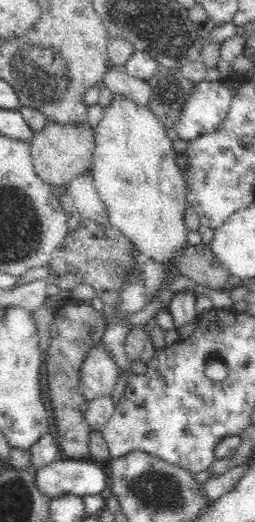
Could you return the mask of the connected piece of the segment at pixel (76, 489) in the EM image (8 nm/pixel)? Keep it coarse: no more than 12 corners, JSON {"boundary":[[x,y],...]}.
{"boundary":[[63,457],[35,471],[51,499],[99,495],[106,463]]}

